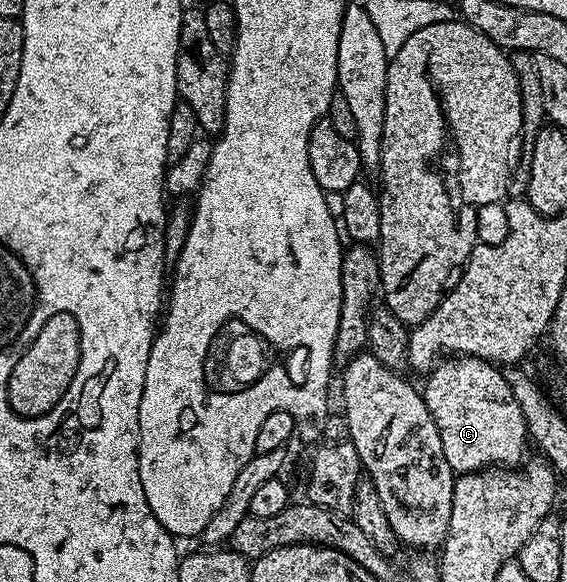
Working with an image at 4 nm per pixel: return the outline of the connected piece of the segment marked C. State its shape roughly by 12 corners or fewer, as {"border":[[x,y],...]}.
{"border":[[454,355],[422,398],[455,474],[514,467],[525,417],[501,368]]}

